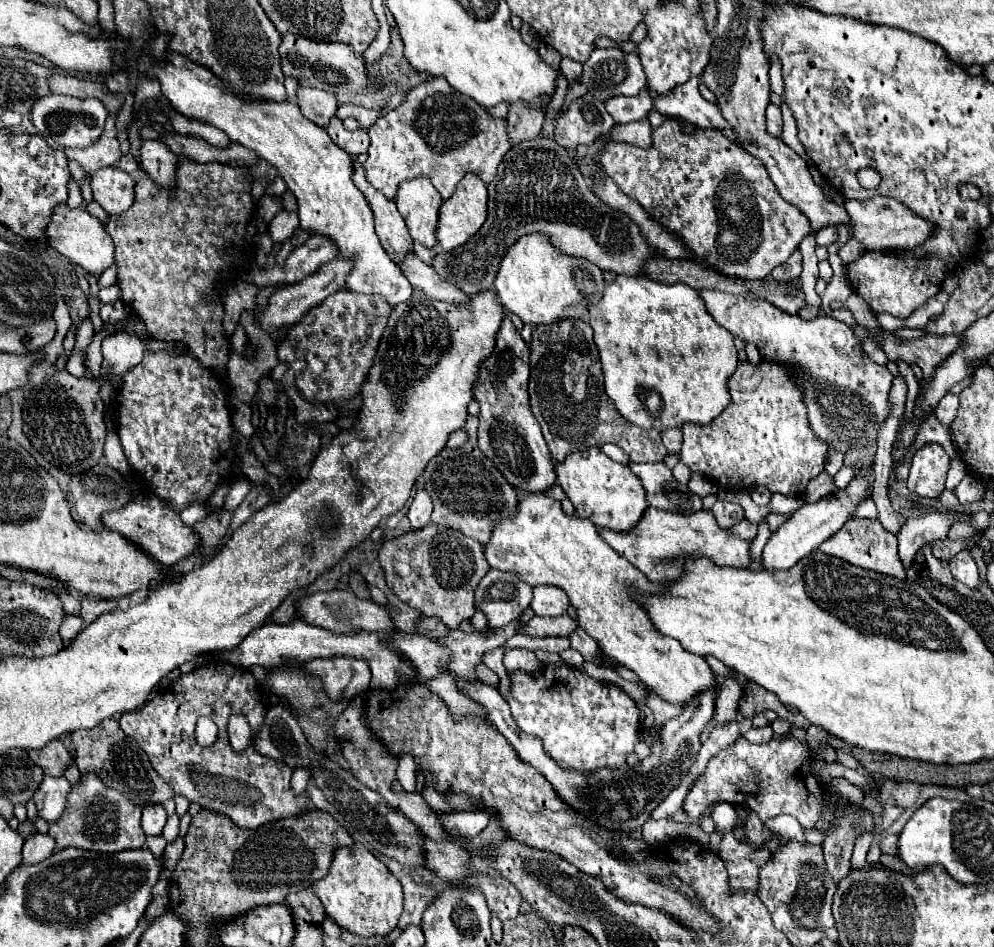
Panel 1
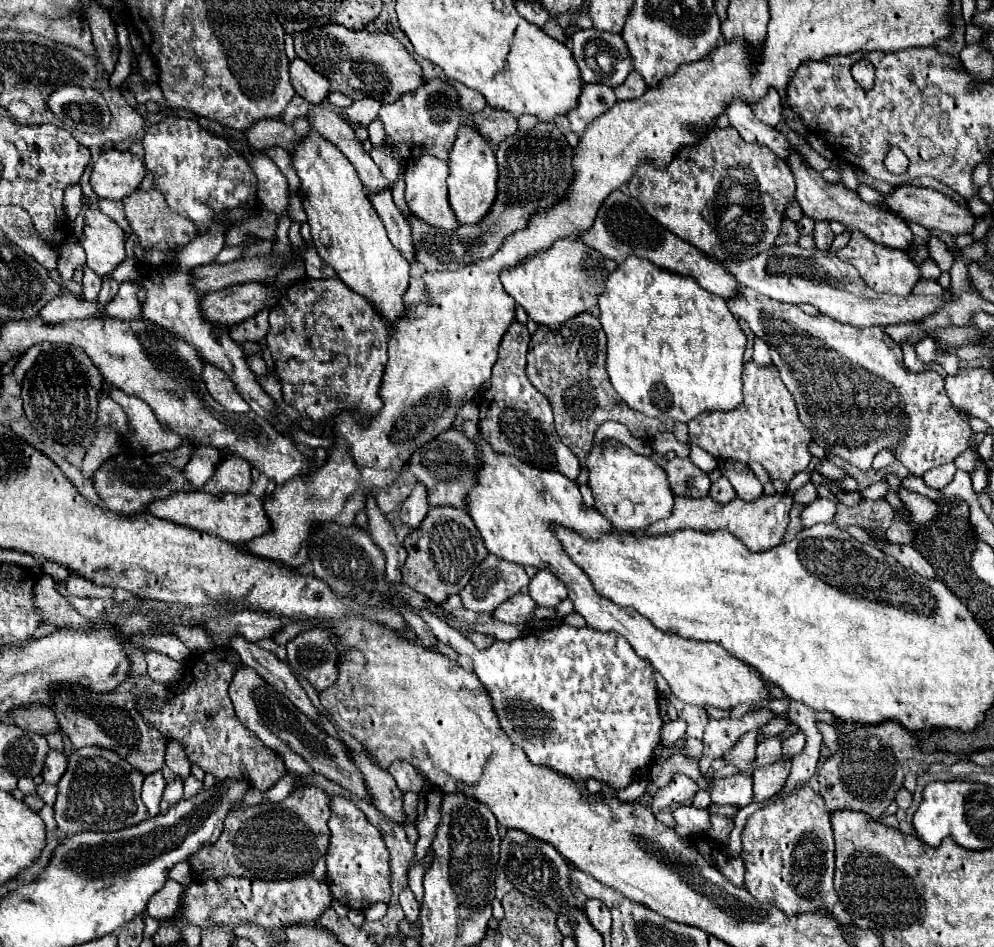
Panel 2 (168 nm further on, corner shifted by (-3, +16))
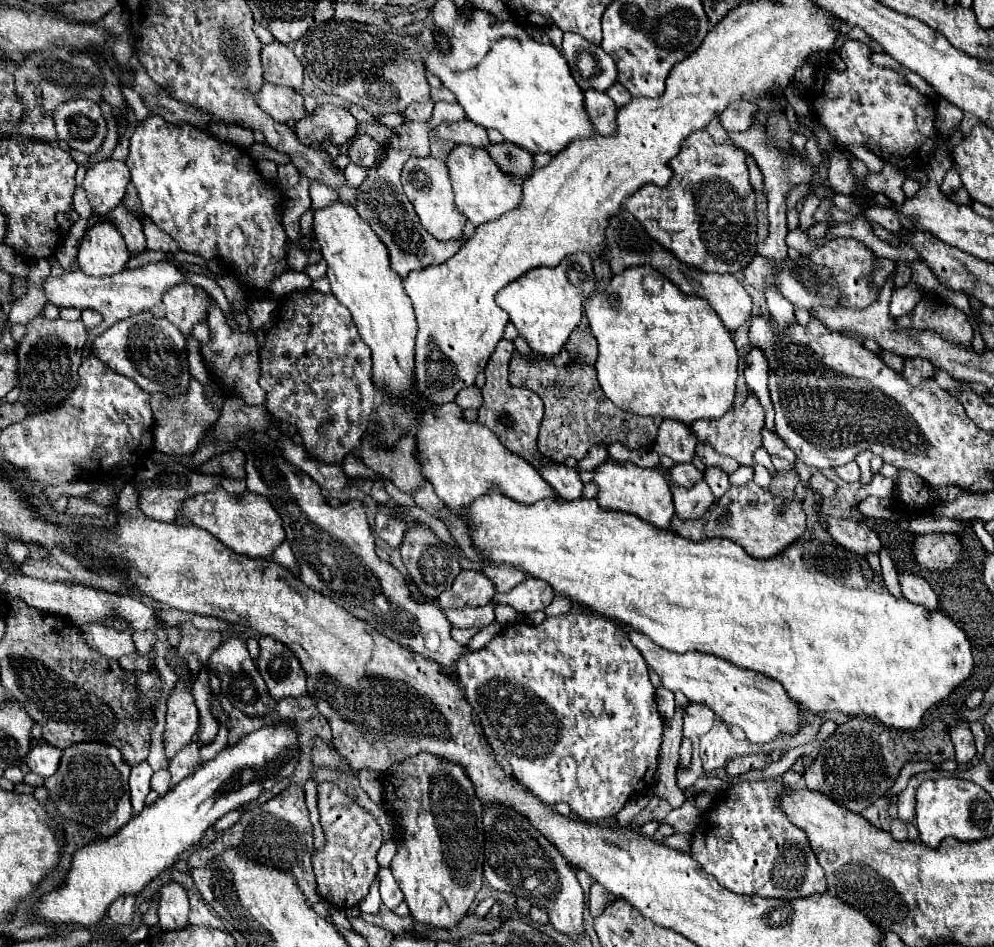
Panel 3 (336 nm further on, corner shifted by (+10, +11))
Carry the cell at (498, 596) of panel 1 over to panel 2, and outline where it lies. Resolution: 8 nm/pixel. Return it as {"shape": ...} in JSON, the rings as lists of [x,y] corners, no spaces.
{"shape":[[[488,554],[474,570],[470,582],[460,592],[462,606],[474,612],[490,614],[508,596],[520,592],[530,582],[520,564]]]}

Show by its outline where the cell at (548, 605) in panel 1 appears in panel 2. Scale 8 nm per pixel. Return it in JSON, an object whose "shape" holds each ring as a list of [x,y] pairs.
{"shape":[[[538,570],[538,574],[528,584],[528,594],[536,606],[556,608],[564,598],[568,598],[566,586],[548,570]]]}

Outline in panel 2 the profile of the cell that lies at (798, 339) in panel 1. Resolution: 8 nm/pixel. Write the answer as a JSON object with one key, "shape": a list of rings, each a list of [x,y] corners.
{"shape":[[[740,288],[740,300],[732,300],[728,308],[738,318],[744,318],[758,338],[768,342],[772,362],[794,396],[800,422],[808,428],[812,440],[818,446],[828,448],[830,454],[844,458],[860,470],[868,470],[874,454],[888,448],[914,476],[922,476],[936,466],[954,462],[954,458],[968,448],[976,450],[970,442],[974,436],[970,428],[972,416],[948,400],[944,378],[934,370],[906,370],[902,364],[902,350],[882,328],[856,328],[824,314],[808,316],[798,306],[776,302],[752,292],[752,288]]]}

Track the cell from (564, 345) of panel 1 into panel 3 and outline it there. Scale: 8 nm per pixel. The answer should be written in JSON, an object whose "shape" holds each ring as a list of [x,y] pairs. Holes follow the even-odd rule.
{"shape":[[[577,327],[571,333],[567,343],[563,345],[561,353],[555,357],[543,357],[539,353],[531,353],[529,357],[523,357],[519,351],[515,351],[515,355],[511,357],[509,365],[515,365],[511,383],[515,387],[527,387],[527,389],[535,391],[545,403],[545,417],[541,423],[539,439],[537,439],[537,447],[543,453],[543,457],[563,463],[567,457],[583,459],[591,445],[611,445],[611,443],[619,441],[629,449],[643,449],[643,447],[651,447],[655,443],[657,429],[663,419],[661,417],[639,417],[639,415],[621,411],[619,407],[611,405],[611,401],[607,401],[607,397],[603,397],[603,391],[597,383],[597,375],[595,375],[595,367],[593,367],[595,361],[597,361],[597,341],[587,329],[581,329],[581,327]],[[573,349],[577,349],[577,353],[571,353]],[[529,361],[533,361],[537,365],[547,365],[547,363],[567,365],[567,385],[561,377],[557,377],[555,385],[551,383],[551,379],[549,381],[543,379],[539,375],[539,371],[529,365]],[[519,365],[523,365],[523,367],[519,367]],[[565,421],[567,421],[567,431],[561,431],[561,429],[565,429]]]}

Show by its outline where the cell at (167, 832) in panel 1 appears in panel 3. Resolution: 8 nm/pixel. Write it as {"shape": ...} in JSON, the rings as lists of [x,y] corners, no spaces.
{"shape":[[[167,769],[157,771],[157,773],[153,775],[153,779],[151,779],[151,789],[157,791],[159,795],[165,795],[165,793],[169,791],[169,779],[171,779],[171,775],[169,775]]]}

